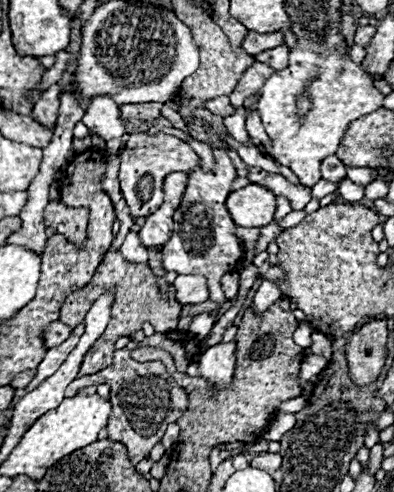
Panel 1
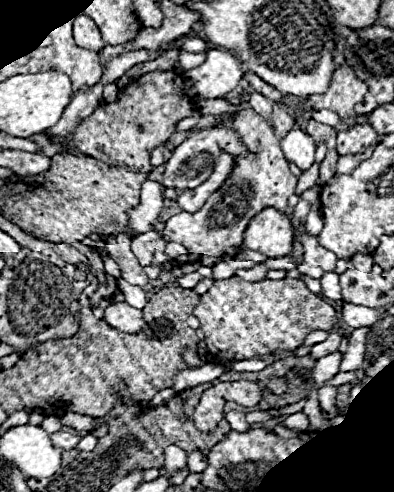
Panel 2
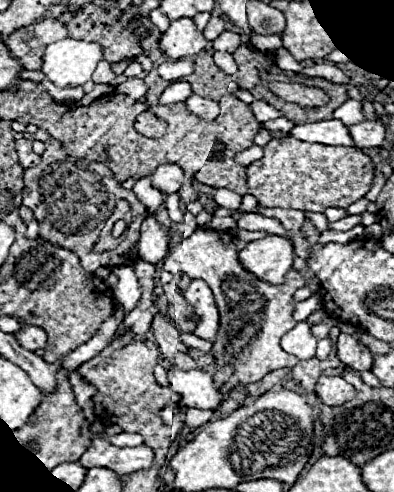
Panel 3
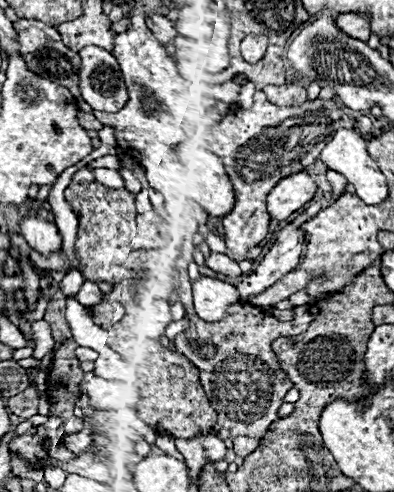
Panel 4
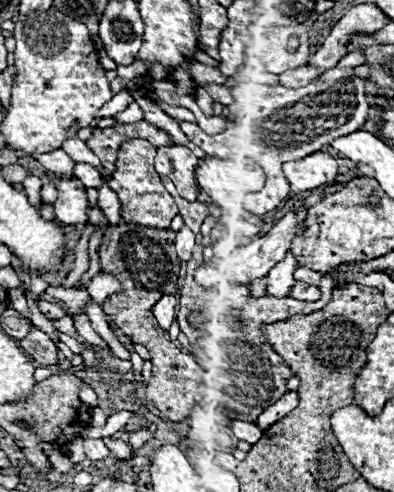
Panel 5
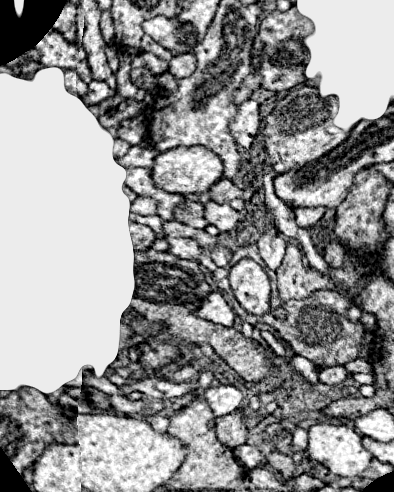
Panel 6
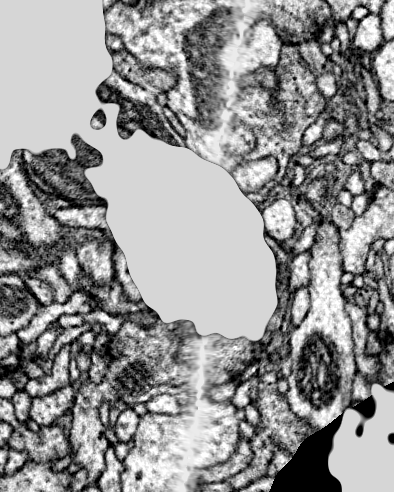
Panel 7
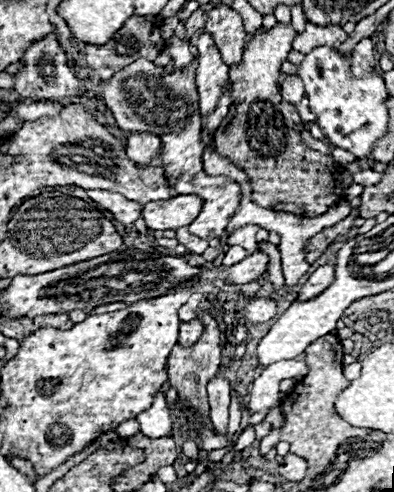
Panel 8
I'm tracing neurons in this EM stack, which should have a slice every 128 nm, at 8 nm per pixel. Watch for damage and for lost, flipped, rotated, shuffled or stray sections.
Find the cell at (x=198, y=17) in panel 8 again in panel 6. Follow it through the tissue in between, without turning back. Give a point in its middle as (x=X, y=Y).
(x=57, y=53)

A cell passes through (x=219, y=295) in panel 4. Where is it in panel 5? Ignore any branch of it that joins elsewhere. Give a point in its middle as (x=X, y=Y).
(x=206, y=276)

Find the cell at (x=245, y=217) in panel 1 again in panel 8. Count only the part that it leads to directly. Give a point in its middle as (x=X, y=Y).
(x=162, y=216)

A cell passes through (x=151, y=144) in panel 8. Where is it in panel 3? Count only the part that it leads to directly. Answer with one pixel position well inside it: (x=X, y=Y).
(x=257, y=389)

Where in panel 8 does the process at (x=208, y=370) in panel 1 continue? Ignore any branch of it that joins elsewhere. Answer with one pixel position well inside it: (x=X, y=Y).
(x=258, y=310)

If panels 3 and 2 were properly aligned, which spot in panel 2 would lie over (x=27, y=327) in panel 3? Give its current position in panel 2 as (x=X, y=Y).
(x=28, y=169)

